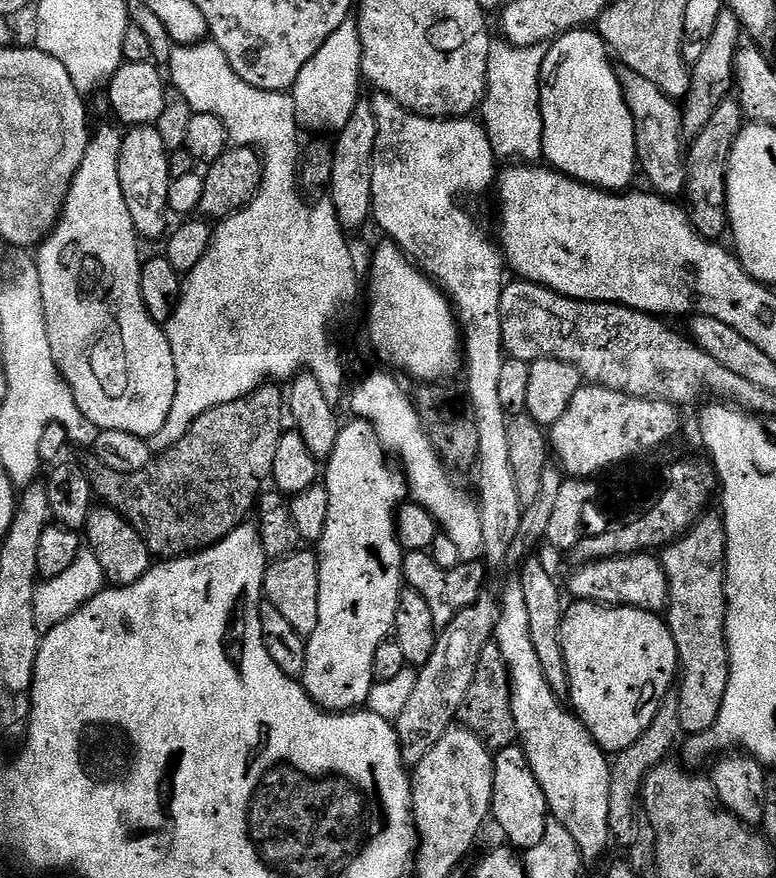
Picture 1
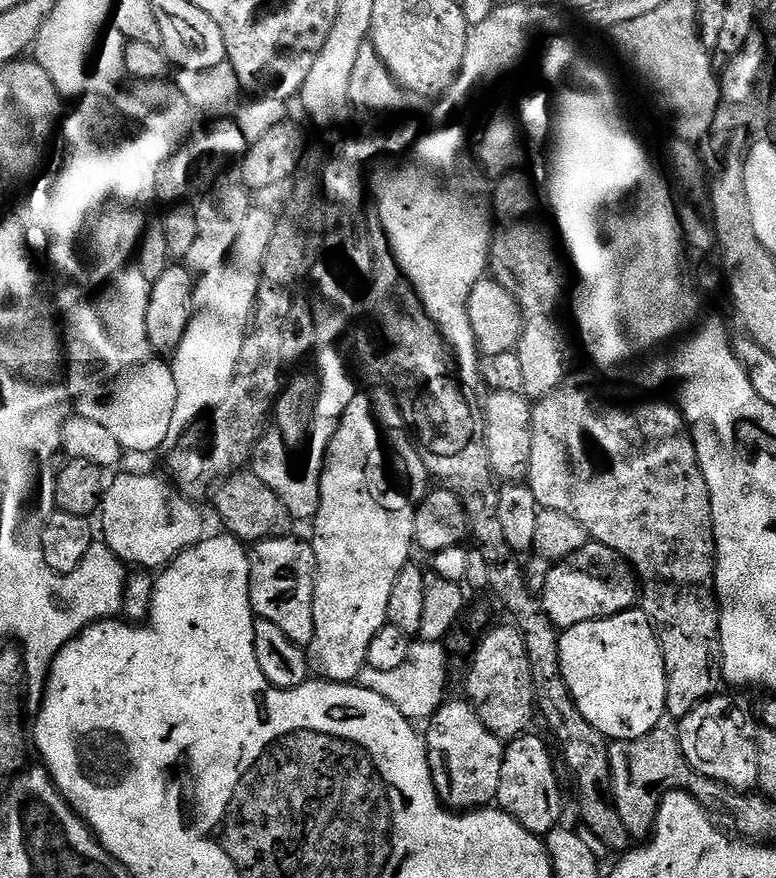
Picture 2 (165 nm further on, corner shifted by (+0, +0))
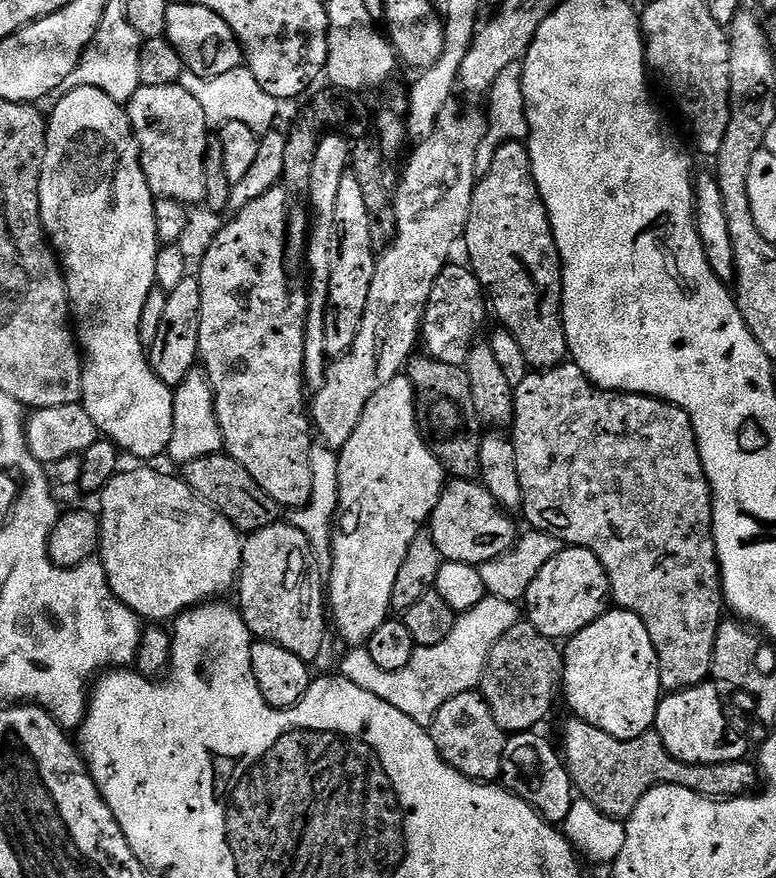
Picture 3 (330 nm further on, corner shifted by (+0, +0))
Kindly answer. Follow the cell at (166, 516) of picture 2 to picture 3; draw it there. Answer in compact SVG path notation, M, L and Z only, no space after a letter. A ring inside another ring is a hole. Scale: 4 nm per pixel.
M136 466L133 472L121 470L99 493L100 508L98 507L98 515L100 518L100 551L98 559L104 565L104 573L108 579L110 590L114 593L127 608L132 611L136 617L144 622L168 622L175 621L177 616L188 611L190 608L199 608L201 604L211 601L219 592L233 591L234 585L237 583L240 574L240 563L242 562L242 550L244 549L244 540L242 533L231 524L220 512L216 511L211 504L207 504L205 500L199 500L193 494L191 488L179 475L167 476L164 472L155 472L152 466Z

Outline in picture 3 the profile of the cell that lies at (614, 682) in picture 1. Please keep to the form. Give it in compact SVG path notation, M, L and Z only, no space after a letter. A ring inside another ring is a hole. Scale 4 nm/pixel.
M609 610L603 616L599 616L594 622L590 622L590 626L586 626L586 630L582 630L577 636L571 637L567 641L566 647L563 649L564 654L564 679L562 681L563 699L568 699L568 704L573 708L575 715L579 719L590 722L594 726L598 726L598 730L606 730L606 734L610 734L619 740L633 740L641 736L643 732L649 731L656 723L656 711L662 699L662 689L660 687L660 667L658 666L658 658L654 650L654 642L650 642L650 634L646 630L646 626L642 622L642 618L638 618L638 614L626 612L623 610Z

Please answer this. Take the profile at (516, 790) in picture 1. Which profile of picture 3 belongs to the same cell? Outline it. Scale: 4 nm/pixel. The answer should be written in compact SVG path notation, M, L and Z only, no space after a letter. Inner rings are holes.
M535 731L517 732L504 742L502 754L502 784L512 795L525 800L543 820L553 826L563 825L574 799L572 775L562 759L561 753L552 749L552 744Z

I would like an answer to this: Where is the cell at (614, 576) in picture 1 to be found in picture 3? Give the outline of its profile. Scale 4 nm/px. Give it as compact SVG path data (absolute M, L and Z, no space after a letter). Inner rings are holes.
M561 547L559 554L550 558L550 562L546 562L542 570L538 570L534 582L530 582L530 590L524 596L522 608L526 613L527 623L532 624L534 630L538 630L538 634L557 642L564 642L577 636L579 632L586 630L586 626L590 626L590 622L594 622L609 611L610 589L608 575L602 562L598 562L598 558L585 548Z

